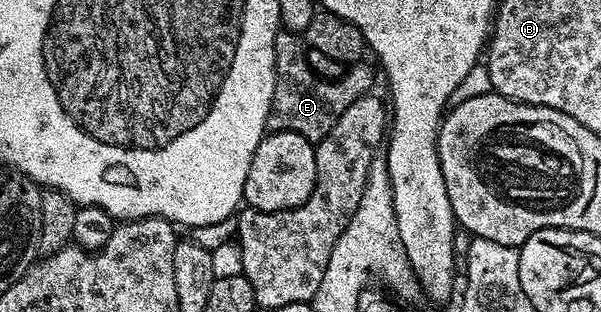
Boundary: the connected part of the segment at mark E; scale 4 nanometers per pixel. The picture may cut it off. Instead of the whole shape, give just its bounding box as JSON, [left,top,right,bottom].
[268,31,373,142]

